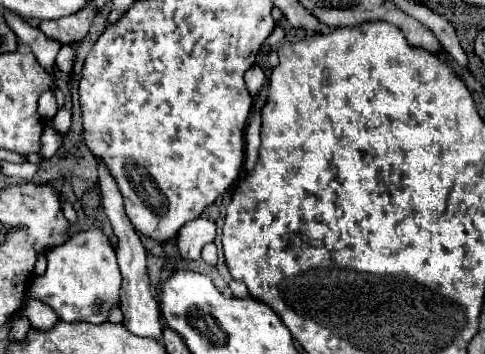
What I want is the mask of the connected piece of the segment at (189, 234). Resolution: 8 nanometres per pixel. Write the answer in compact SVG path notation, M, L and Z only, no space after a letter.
M207 218L187 222L177 234L177 248L181 260L201 260L201 248L215 240L215 224Z

